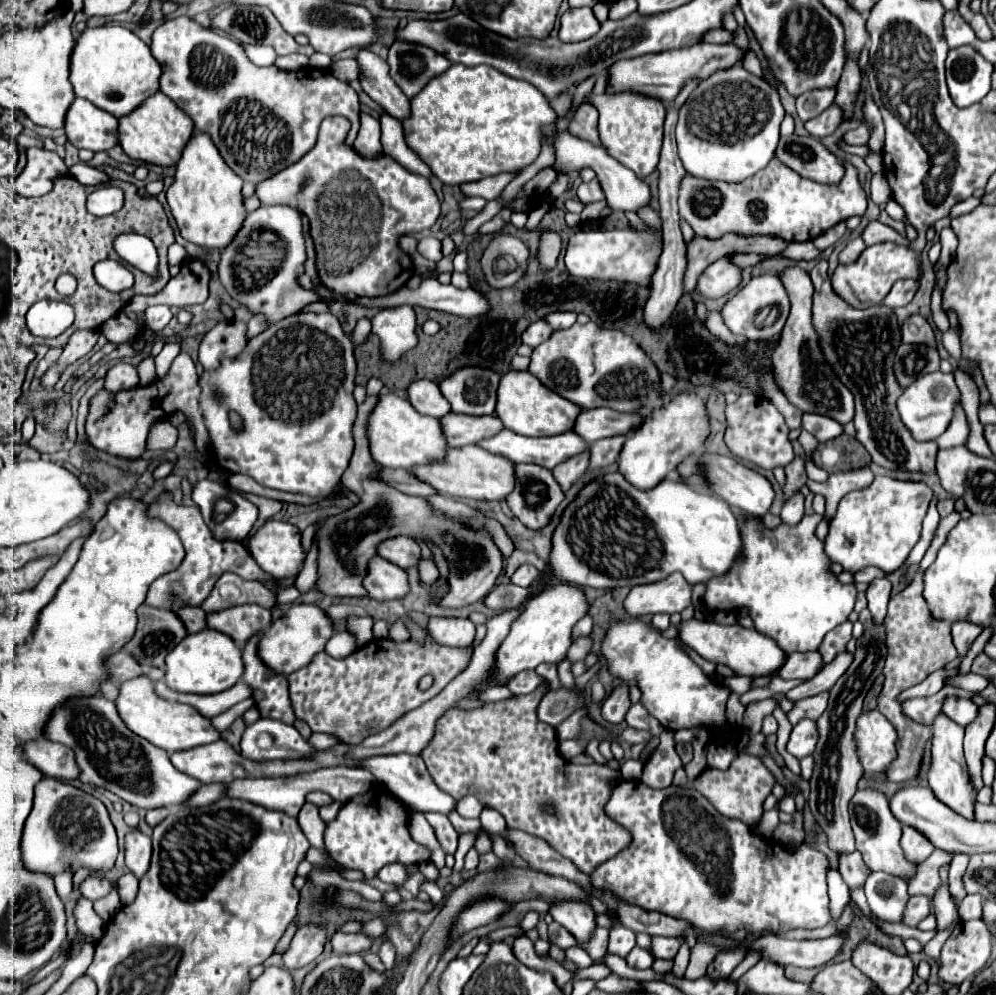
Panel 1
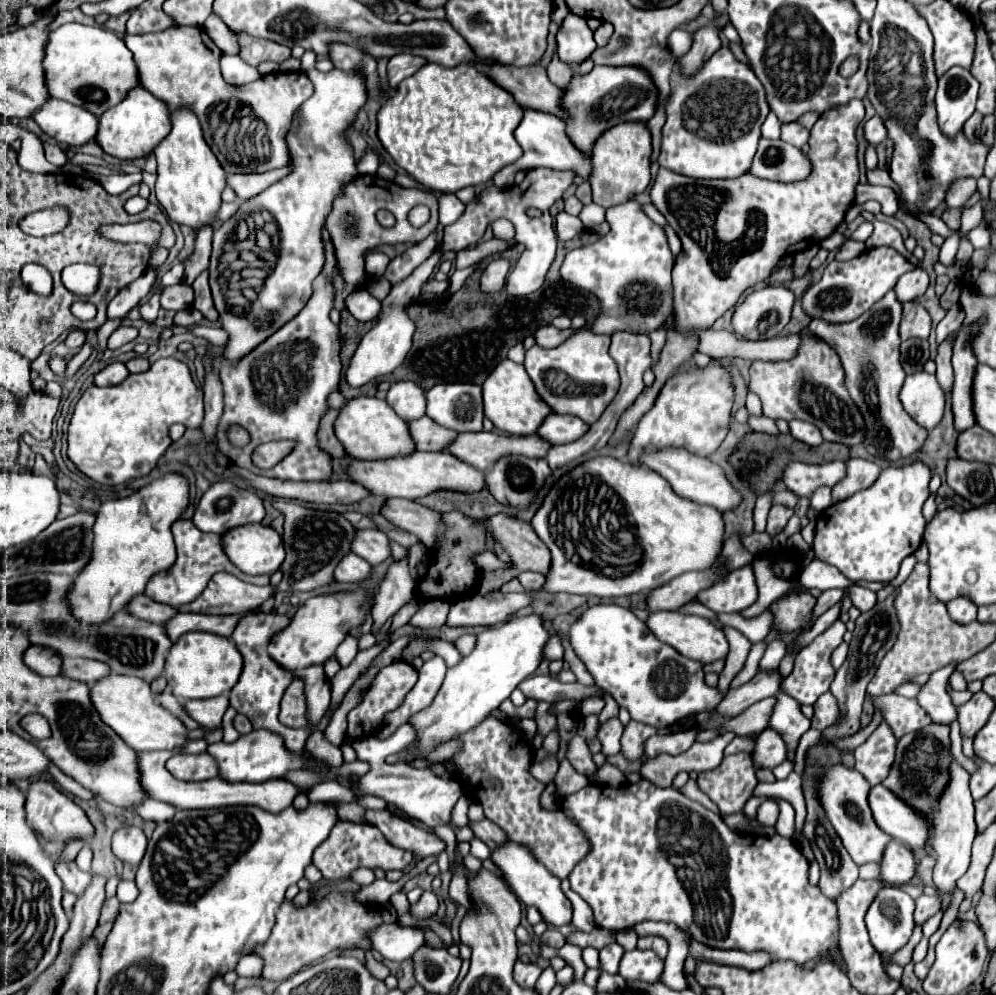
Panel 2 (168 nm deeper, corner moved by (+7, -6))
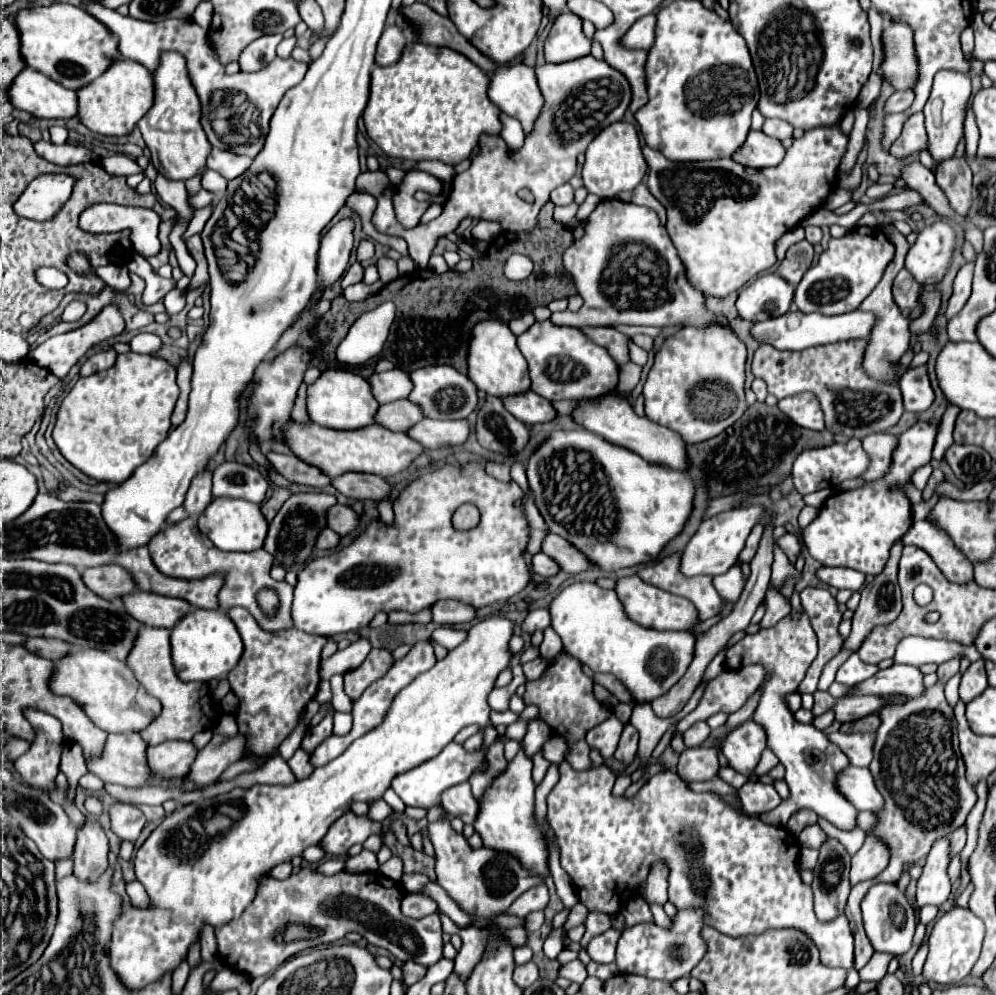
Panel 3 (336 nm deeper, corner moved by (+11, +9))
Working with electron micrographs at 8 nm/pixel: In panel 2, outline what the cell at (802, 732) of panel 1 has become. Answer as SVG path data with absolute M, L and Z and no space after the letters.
M770 728L762 730L756 738L754 750L752 750L752 760L756 768L774 768L782 760L786 760L786 742L782 736Z

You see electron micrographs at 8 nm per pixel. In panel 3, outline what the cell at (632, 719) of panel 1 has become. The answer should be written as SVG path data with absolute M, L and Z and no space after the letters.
M626 723L624 725L624 731L622 731L622 737L620 737L620 743L618 743L618 749L614 753L614 757L626 765L630 765L634 761L634 755L638 751L638 731Z

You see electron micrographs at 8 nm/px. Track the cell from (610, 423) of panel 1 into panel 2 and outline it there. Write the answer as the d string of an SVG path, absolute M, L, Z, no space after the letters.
M550 414L538 428L538 436L550 444L566 444L572 440L578 440L580 436L586 434L588 424L582 424L576 416L558 416Z

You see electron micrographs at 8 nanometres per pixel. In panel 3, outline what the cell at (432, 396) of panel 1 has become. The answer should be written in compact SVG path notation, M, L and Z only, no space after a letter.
M392 369L386 373L374 373L368 381L370 381L372 393L380 405L392 403L398 399L406 399L414 389L410 375L404 373L402 369Z

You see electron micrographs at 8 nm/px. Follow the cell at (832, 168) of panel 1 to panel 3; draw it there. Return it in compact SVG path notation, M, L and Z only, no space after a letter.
M750 131L746 143L734 153L734 161L746 165L746 167L754 167L754 169L762 169L762 167L774 167L784 159L786 147L782 145L782 141L768 137L764 131Z

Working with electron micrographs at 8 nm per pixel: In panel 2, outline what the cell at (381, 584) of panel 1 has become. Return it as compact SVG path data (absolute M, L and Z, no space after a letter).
M350 552L338 562L338 568L334 570L334 578L338 582L360 582L370 576L370 570L372 570L372 566L366 560L362 560L354 552Z

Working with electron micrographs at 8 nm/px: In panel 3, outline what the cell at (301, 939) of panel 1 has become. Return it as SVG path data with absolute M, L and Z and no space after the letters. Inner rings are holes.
M302 867L296 875L284 881L266 877L254 905L222 929L216 929L218 953L232 969L262 977L274 973L288 957L318 947L320 943L332 943L342 939L346 933L356 931L368 943L388 949L400 963L416 961L424 967L438 963L442 955L442 923L440 917L424 917L412 921L402 917L400 901L404 889L398 881L384 877L380 871L350 875L340 871L336 875L320 875L314 869ZM288 929L302 929L304 937L294 937Z

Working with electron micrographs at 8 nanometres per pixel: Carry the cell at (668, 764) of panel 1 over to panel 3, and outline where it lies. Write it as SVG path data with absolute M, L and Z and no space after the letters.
M698 721L684 733L684 745L688 749L690 747L698 747L698 745L702 745L708 739L708 735L710 735L710 727L704 721Z

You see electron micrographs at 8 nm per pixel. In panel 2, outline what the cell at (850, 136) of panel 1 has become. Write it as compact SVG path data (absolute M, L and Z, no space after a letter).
M874 116L864 124L864 136L870 144L878 144L886 138L886 126L880 116Z

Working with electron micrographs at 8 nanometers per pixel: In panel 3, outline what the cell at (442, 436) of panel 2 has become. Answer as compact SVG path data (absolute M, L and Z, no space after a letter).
M400 399L394 403L380 405L376 423L382 427L388 427L390 431L406 433L412 425L420 423L422 419L424 419L422 409L416 403L412 403L410 399Z

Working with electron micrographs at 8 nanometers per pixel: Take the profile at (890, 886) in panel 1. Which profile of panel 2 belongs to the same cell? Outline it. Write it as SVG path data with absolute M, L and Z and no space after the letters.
M888 886L878 892L866 912L872 946L890 956L908 944L914 930L914 900L900 888Z

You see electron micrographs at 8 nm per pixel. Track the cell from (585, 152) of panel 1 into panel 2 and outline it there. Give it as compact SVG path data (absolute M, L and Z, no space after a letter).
M524 106L524 116L522 116L518 128L514 130L514 136L516 136L518 144L522 146L524 154L520 156L518 164L512 164L512 166L506 166L506 168L498 170L498 174L492 180L498 188L510 186L514 182L516 172L530 170L530 168L536 168L536 166L554 168L554 170L574 170L578 176L584 176L586 180L590 178L590 172L592 172L590 158L584 156L578 148L574 148L574 144L570 142L570 138L564 132L564 122L558 116L548 114L548 112L538 112L538 110L532 110L532 108Z

